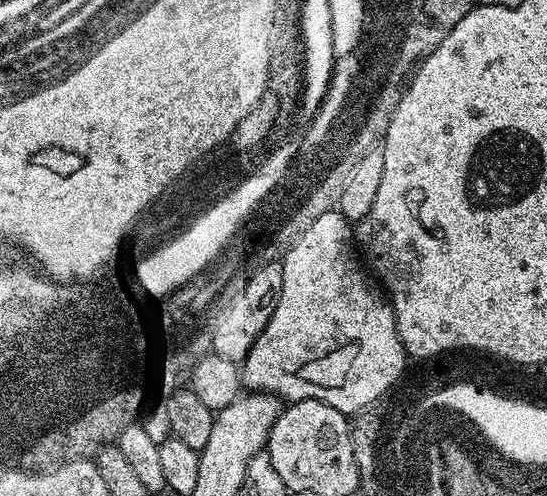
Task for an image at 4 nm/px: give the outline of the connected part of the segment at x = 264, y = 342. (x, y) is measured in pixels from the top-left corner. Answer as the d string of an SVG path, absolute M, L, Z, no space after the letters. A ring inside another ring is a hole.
M329 213L320 216L309 233L304 233L301 241L296 241L295 247L287 251L282 263L283 291L279 291L275 311L239 365L241 384L246 390L271 393L292 403L309 401L309 389L337 389L337 381L345 379L353 381L353 385L367 381L379 383L375 385L379 391L371 395L372 399L397 376L405 344L399 339L392 304L373 290L374 282L355 252L354 241L355 233L350 222Z

